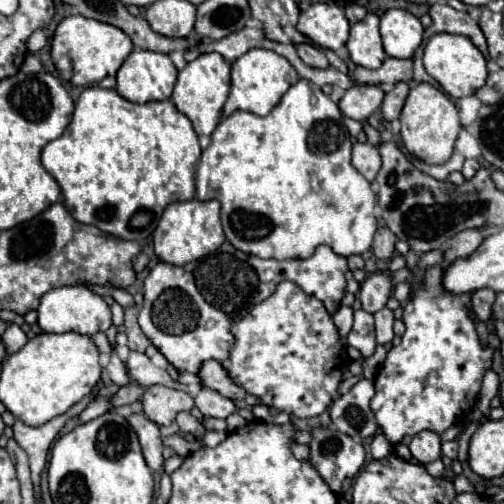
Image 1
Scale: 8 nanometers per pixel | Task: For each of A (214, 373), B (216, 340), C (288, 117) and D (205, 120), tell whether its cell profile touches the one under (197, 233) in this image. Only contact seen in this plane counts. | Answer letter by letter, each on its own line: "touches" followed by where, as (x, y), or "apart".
A: apart
B: touches (193, 260)
C: touches (220, 212)
D: apart

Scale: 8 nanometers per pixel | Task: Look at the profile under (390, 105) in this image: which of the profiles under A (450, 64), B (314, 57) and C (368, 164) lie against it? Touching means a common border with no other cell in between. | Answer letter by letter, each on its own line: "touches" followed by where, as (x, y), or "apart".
A: apart
B: apart
C: apart

